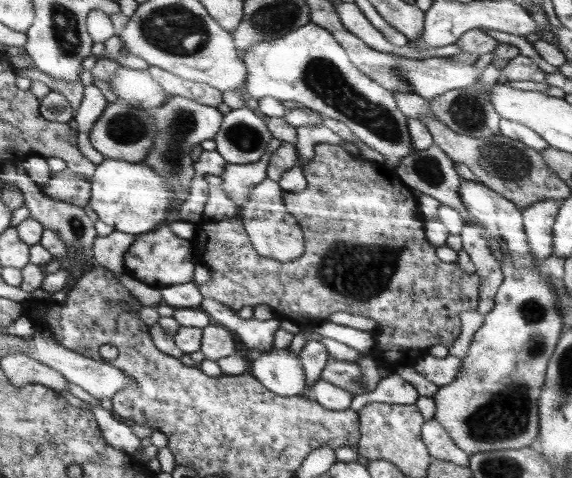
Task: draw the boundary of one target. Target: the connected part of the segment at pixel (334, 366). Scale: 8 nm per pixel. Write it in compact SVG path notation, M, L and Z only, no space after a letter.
M331 358L325 363L319 375L319 379L348 390L354 399L366 393L366 386L361 382L361 377L361 369L356 361L340 361Z

